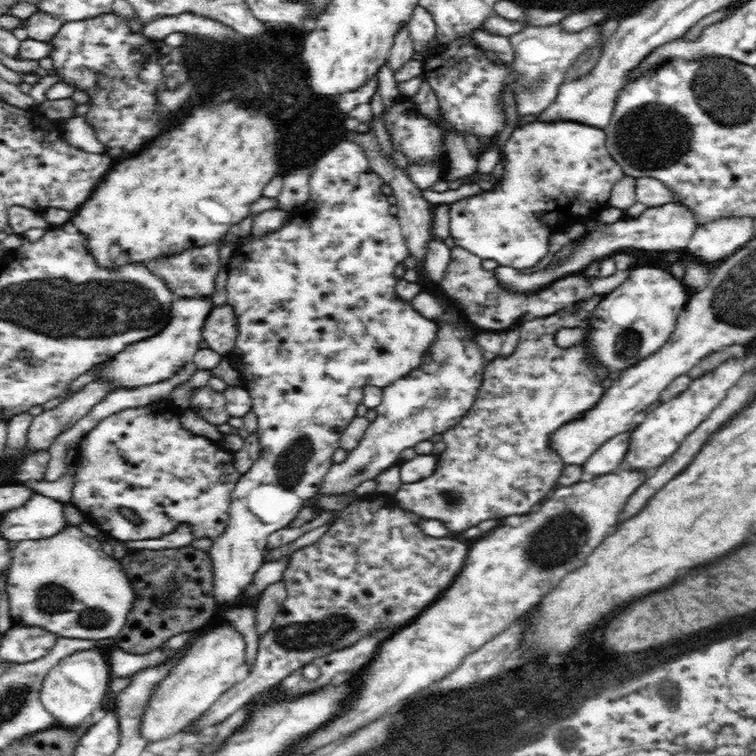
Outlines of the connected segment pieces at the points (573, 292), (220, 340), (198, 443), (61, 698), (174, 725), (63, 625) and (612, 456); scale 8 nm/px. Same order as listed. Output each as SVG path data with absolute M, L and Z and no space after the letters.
M455 246L450 251L450 262L446 271L446 278L440 282L444 294L466 312L466 318L478 331L501 332L515 328L520 320L528 317L547 317L556 314L561 309L570 307L578 301L589 299L594 295L591 280L581 273L571 274L552 281L548 286L536 293L510 293L510 289L502 287L494 277L494 271L482 267L482 259L472 252Z
M228 304L213 307L202 328L203 340L218 355L227 357L234 349L236 337L237 320L232 307Z
M154 402L154 406L148 406L148 405L141 405L138 408L127 408L126 410L122 410L122 412L117 412L117 414L114 414L112 416L108 416L108 418L104 418L104 420L100 420L100 423L94 428L91 432L88 432L85 434L84 438L82 438L80 444L77 445L77 463L76 463L76 469L73 470L73 488L71 490L71 500L74 505L76 505L90 520L93 524L95 524L101 532L106 534L109 538L118 539L119 541L128 542L128 540L146 540L146 538L162 538L164 534L170 534L173 530L176 530L180 524L190 524L194 538L196 540L200 540L200 538L211 538L215 539L216 537L220 536L222 532L224 532L226 524L228 522L228 516L229 516L229 508L231 506L231 495L234 491L234 488L236 487L237 480L240 478L241 474L238 473L238 471L234 468L234 457L233 453L230 451L226 451L223 446L221 446L218 442L214 442L207 437L200 436L199 434L194 434L191 432L191 430L188 430L183 425L182 417L181 422L178 422L178 418L174 416L174 414L162 414L162 416L146 416L146 412L156 412L156 408L164 408L164 406L158 406L158 402Z
M97 648L78 651L62 658L52 672L48 671L40 691L40 701L62 726L76 727L88 714L92 714L106 700L111 672L108 657Z
M223 622L211 630L204 631L204 636L199 638L151 689L147 703L139 714L137 734L140 734L141 738L148 743L159 741L178 733L194 719L203 715L228 689L238 682L234 677L234 670L241 664L245 664L245 648L244 638L228 623Z
M68 525L62 532L40 540L23 540L13 544L10 566L7 568L7 594L10 596L10 616L16 624L40 626L68 639L112 639L121 632L132 608L132 583L120 564L120 560L104 554L100 542L88 538L78 527Z
M631 431L617 434L597 448L596 452L593 452L592 456L582 464L585 477L614 473L622 467L625 453L628 452L630 434Z

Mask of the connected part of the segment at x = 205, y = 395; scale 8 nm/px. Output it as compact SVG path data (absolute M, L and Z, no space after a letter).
M207 385L194 390L188 409L200 415L206 422L216 426L226 424L231 418L226 410L224 394L214 391Z

